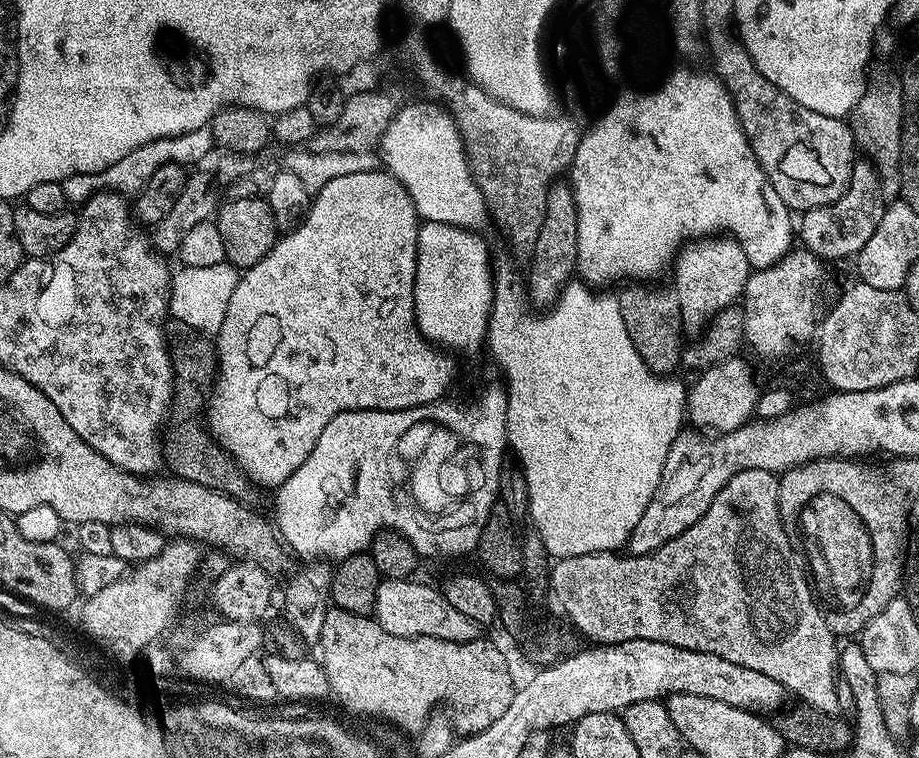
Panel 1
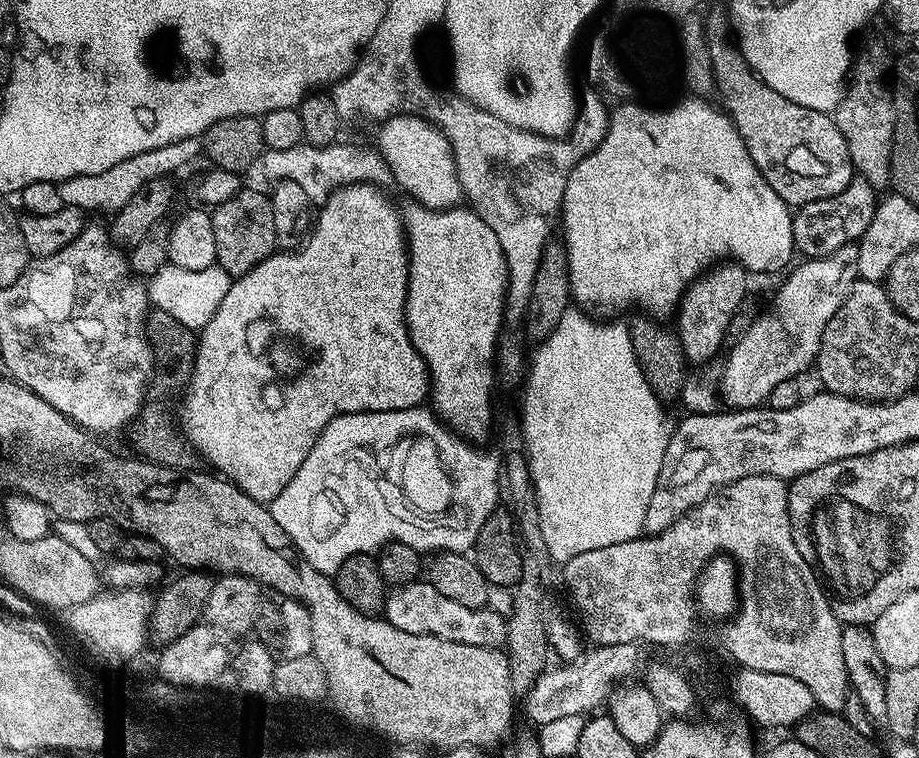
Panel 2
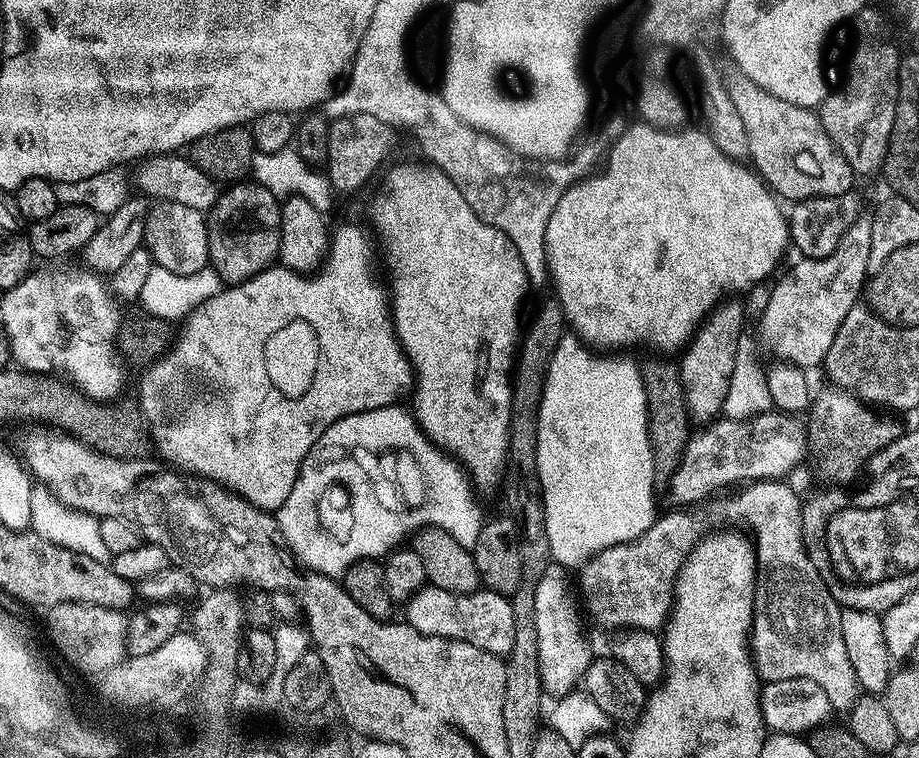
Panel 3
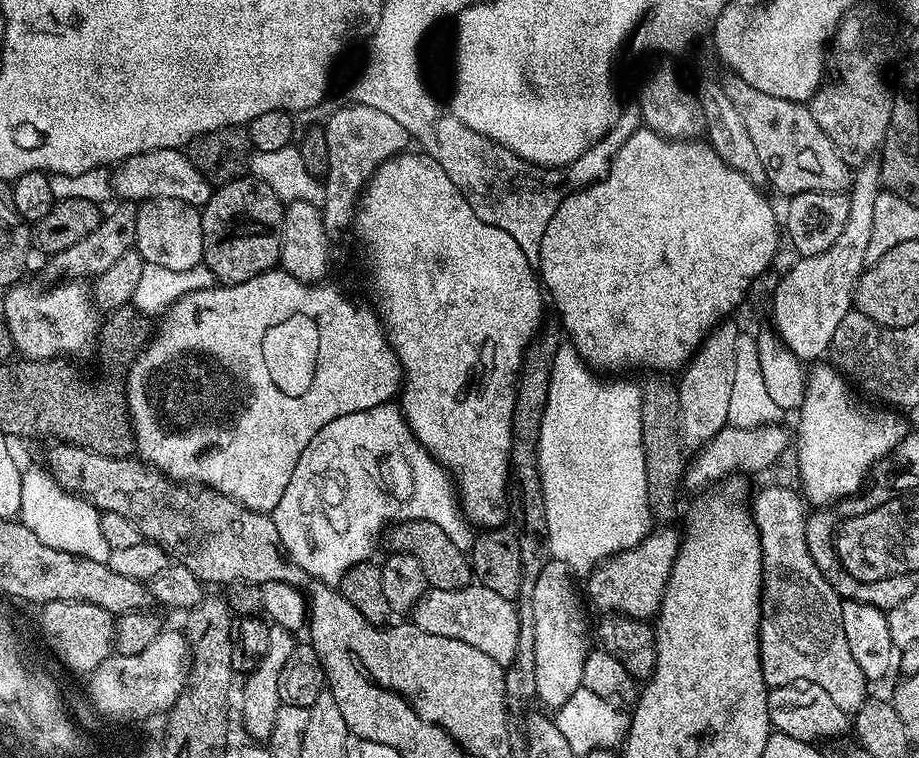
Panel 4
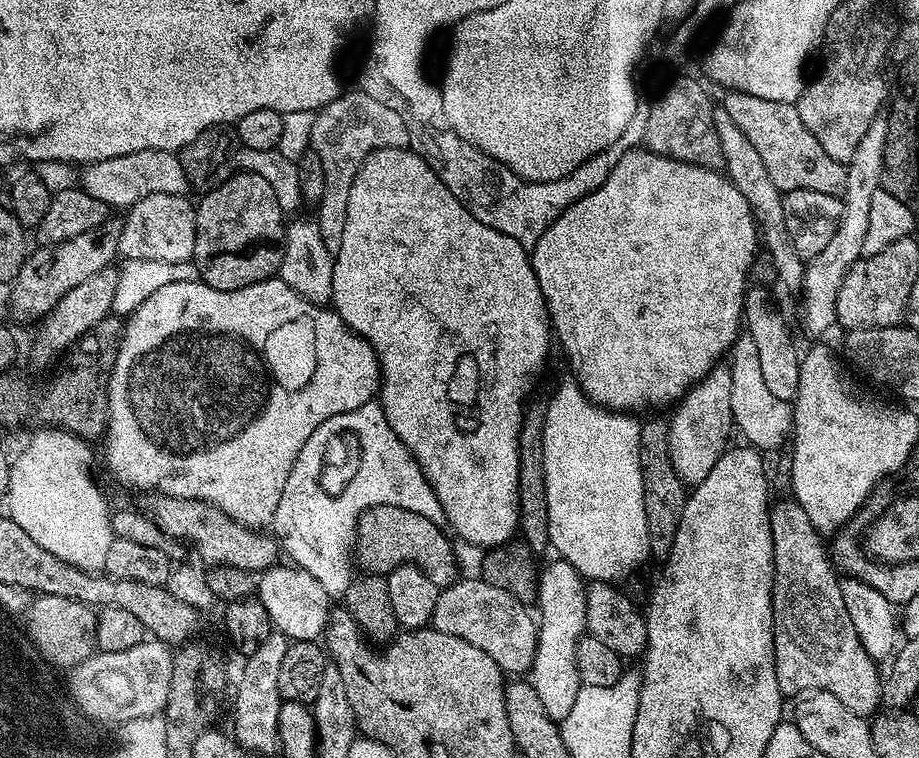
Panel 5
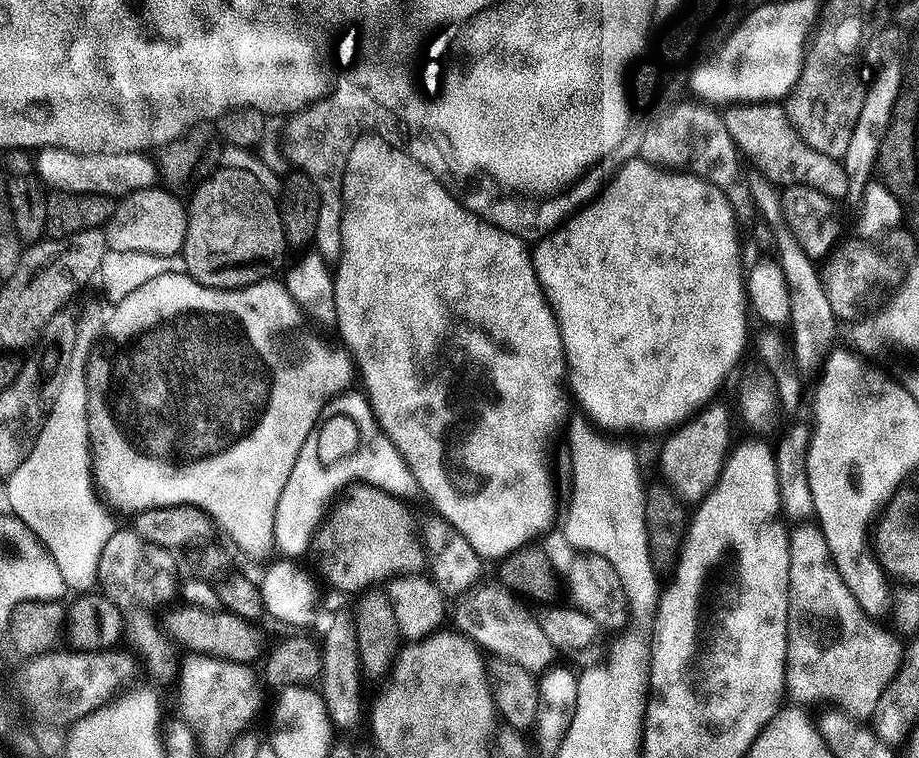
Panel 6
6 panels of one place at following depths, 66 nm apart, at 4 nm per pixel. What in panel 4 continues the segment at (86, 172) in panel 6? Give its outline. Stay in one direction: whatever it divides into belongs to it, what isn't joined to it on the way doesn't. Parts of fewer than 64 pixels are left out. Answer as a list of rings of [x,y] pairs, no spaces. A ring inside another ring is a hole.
[[[163,148],[162,150],[143,152],[140,155],[132,155],[115,167],[112,181],[115,195],[123,201],[135,204],[160,197],[174,198],[184,201],[188,205],[202,208],[214,191],[211,181],[208,181],[198,171],[191,157],[176,148]]]

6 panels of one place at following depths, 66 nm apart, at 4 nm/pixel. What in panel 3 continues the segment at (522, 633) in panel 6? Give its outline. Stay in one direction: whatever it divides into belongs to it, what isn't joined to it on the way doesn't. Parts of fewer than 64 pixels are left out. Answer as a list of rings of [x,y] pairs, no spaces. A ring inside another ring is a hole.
[[[425,586],[419,588],[406,602],[408,608],[404,612],[403,619],[414,630],[418,630],[427,636],[438,638],[450,638],[458,642],[470,642],[470,646],[478,646],[478,650],[486,650],[490,654],[501,658],[507,657],[508,652],[514,646],[514,610],[509,597],[501,596],[499,592],[477,590],[470,596],[454,594],[450,590]]]

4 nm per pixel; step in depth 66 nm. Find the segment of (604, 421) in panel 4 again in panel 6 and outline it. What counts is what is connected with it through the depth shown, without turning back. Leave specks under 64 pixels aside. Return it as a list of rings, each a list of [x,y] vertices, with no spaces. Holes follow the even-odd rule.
[[[576,414],[568,424],[572,497],[568,500],[568,513],[564,516],[564,536],[570,547],[600,556],[614,568],[624,587],[629,613],[652,614],[660,600],[662,584],[656,581],[656,568],[652,565],[654,557],[648,547],[644,521],[646,484],[640,481],[642,465],[636,461],[636,449],[631,443],[623,444],[610,437],[580,414]]]

